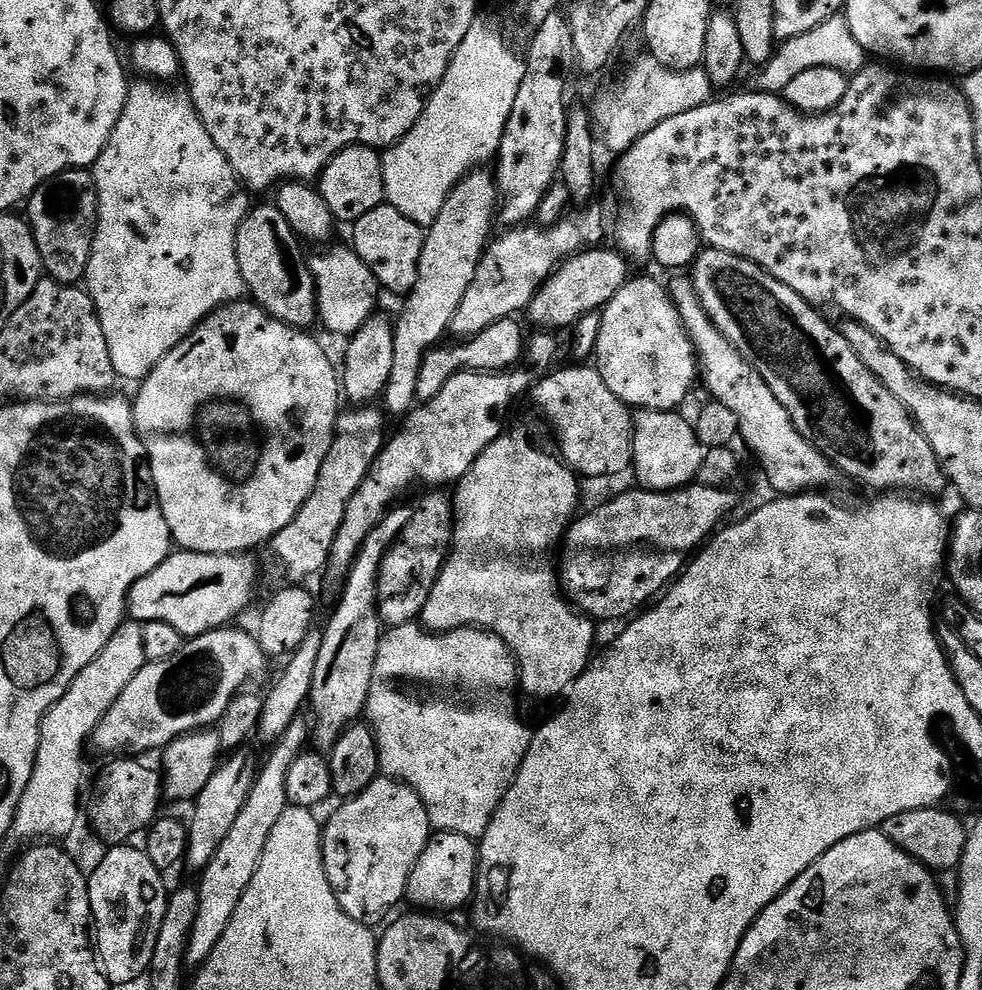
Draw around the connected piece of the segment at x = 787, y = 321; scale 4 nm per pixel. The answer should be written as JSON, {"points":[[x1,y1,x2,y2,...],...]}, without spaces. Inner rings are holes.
{"points":[[705,247,690,265,690,279,706,314,749,362,786,408,794,426,841,473,861,480,876,490,903,490,908,494,932,494,946,488,942,462,934,454,930,442,905,410,902,402,862,366,862,358,850,350,843,331,827,324,817,309,808,304,790,286,778,282,766,270,726,250]]}

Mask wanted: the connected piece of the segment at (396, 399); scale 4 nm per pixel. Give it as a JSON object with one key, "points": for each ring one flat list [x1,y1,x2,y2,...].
{"points":[[473,170,461,178,458,186,450,190,446,206,442,206,436,221,427,225,422,258,418,262,418,282,414,282,414,290,403,297,404,309,401,310,400,317,395,317,394,320,394,366,390,369,390,382,382,397,383,407,389,417,404,418,413,411,417,403,418,370,422,370,424,356,443,341,440,339,444,335,449,335,454,314,458,314,458,306,462,306,462,298,466,298,466,290,470,290,470,282,474,282,474,274,484,256,484,249,490,243,493,235,492,223,495,225,498,220,500,191,496,189,495,175,491,171,484,171,488,170]]}

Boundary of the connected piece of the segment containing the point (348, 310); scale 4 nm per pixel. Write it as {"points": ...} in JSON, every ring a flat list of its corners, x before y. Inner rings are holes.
{"points":[[351,246,332,247,325,247,310,260,312,277,316,279,318,320,330,331,337,332,338,335,344,336,343,338,351,338,377,311,376,295,381,295,382,289,377,284,374,274,370,274,366,262,358,258]]}

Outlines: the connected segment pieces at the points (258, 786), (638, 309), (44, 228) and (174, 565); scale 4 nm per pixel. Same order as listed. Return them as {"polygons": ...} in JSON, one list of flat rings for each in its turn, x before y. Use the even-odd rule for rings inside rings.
{"polygons":[[[298,718,290,724,286,734,275,741,272,753,261,763,254,786,246,798,246,806,242,806,242,814,234,821,230,834,226,834,222,846,210,858,210,862,199,873,198,883,198,918,194,918,194,930,190,934,190,942,186,946,185,965,189,969,198,970,214,954,214,946,226,934,226,926,230,926,230,918,234,918,234,910,238,910,238,902,242,902,242,894,246,894,246,886,254,879,258,870,258,862,262,858,262,850,266,850,266,838,270,838,270,830,278,818,290,807,286,798,286,776,290,774,290,766,294,758,305,751,310,740,310,724,304,718]],[[640,276,629,279,628,283,622,286,622,290,618,290,618,294,614,294,614,298,610,298,610,302,604,305,600,312,600,332,596,336,596,351,594,353,595,367,600,369,602,374,602,382,606,382,606,386,610,386,610,390,614,390,614,394,623,404,628,405,633,410,658,410,659,412,670,412,679,409,680,403,688,396,688,391,692,388,692,383,698,380,698,363,696,356,696,348,692,345,692,340,688,336,688,331,684,328,682,318,678,314,678,310,672,301,672,293,667,287,664,288,652,276]],[[70,168,50,178,33,196,28,197,27,223,32,229,45,273,59,284,79,285,88,275,92,243,96,237,98,194,96,178,91,171]],[[187,550,173,551,128,591,127,615,136,622,170,622,170,626,174,626,174,630,186,638,231,625,235,616,247,610,256,592,260,568,254,557,252,554,223,556]]]}

